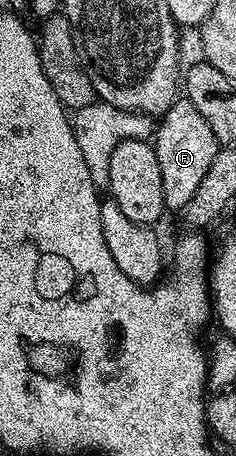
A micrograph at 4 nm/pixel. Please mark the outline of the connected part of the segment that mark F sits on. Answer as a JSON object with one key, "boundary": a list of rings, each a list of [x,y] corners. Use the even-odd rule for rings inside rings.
{"boundary":[[[184,98],[174,100],[164,116],[160,117],[155,128],[156,136],[157,140],[152,141],[152,146],[159,158],[159,174],[163,174],[163,198],[166,209],[183,210],[187,202],[195,198],[195,190],[199,190],[199,182],[203,182],[203,174],[207,174],[207,170],[211,170],[211,162],[215,162],[219,151],[217,139],[215,134],[211,134],[211,126],[207,126],[203,114],[199,114],[199,110],[195,110],[195,106],[191,106],[191,102]]]}

